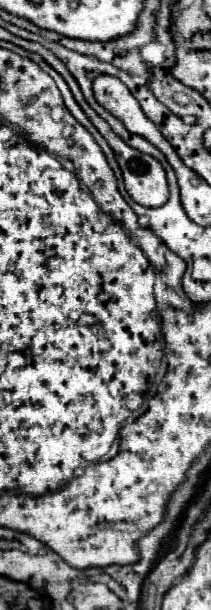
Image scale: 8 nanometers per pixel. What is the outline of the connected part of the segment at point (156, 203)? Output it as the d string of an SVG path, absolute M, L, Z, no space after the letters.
M18 37L18 45L20 47L24 47L24 49L28 49L28 51L34 51L34 53L38 53L38 55L42 55L44 57L44 61L48 63L48 65L52 65L64 79L66 79L66 83L68 83L68 87L72 89L72 95L74 95L74 99L78 101L78 105L82 107L82 111L88 115L88 119L94 123L94 127L102 133L102 137L108 141L108 145L114 149L114 153L116 153L116 161L118 161L118 165L120 165L120 169L122 169L122 175L124 175L124 183L126 183L126 191L130 193L130 197L136 201L136 203L140 203L140 205L144 205L144 207L162 207L166 201L168 201L168 197L170 197L170 193L168 193L168 181L166 181L166 173L164 173L164 169L162 169L162 165L154 159L154 157L150 157L150 155L146 155L146 153L142 153L142 151L138 151L138 149L132 149L130 145L126 145L112 129L110 129L110 125L86 103L86 99L84 99L84 95L82 95L82 91L80 91L80 87L78 87L78 83L76 83L76 79L70 75L70 71L66 69L66 65L56 57L56 55L52 55L52 51L48 51L46 47L42 47L40 43L34 43L34 41L26 41L26 39L20 39Z

